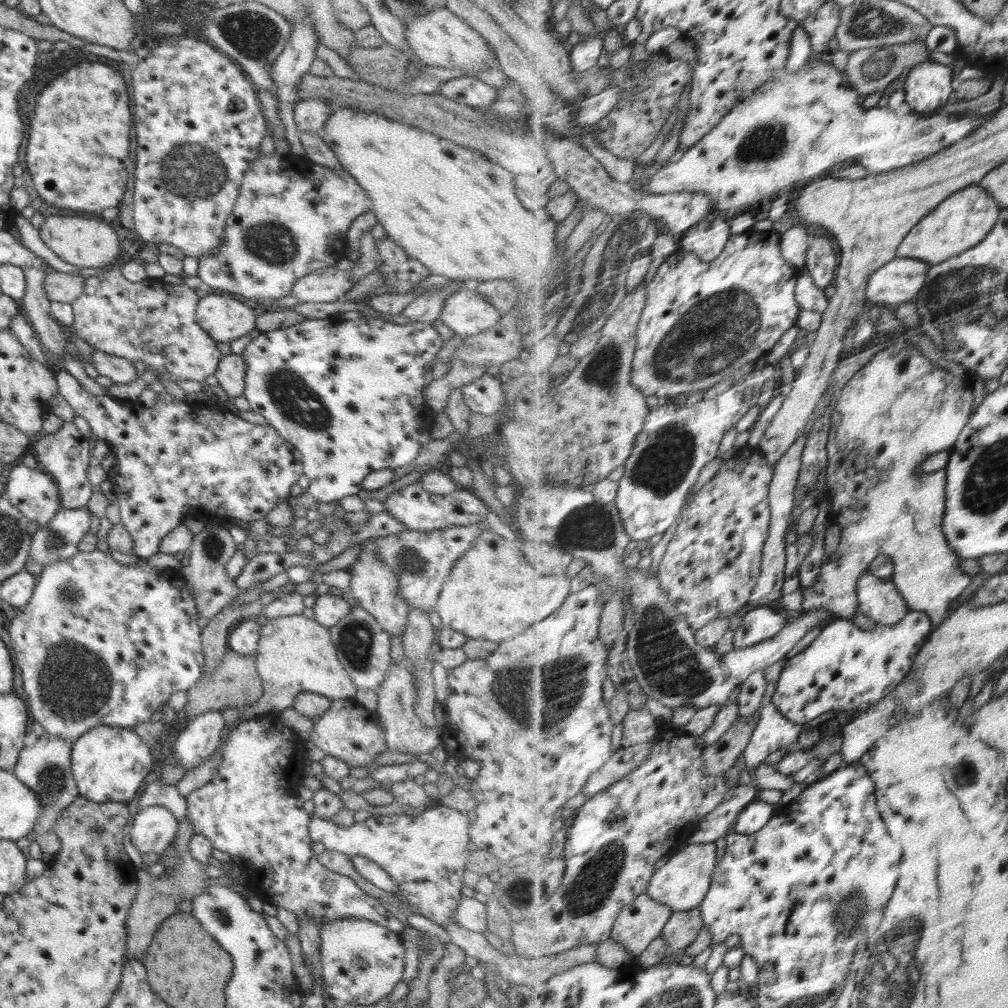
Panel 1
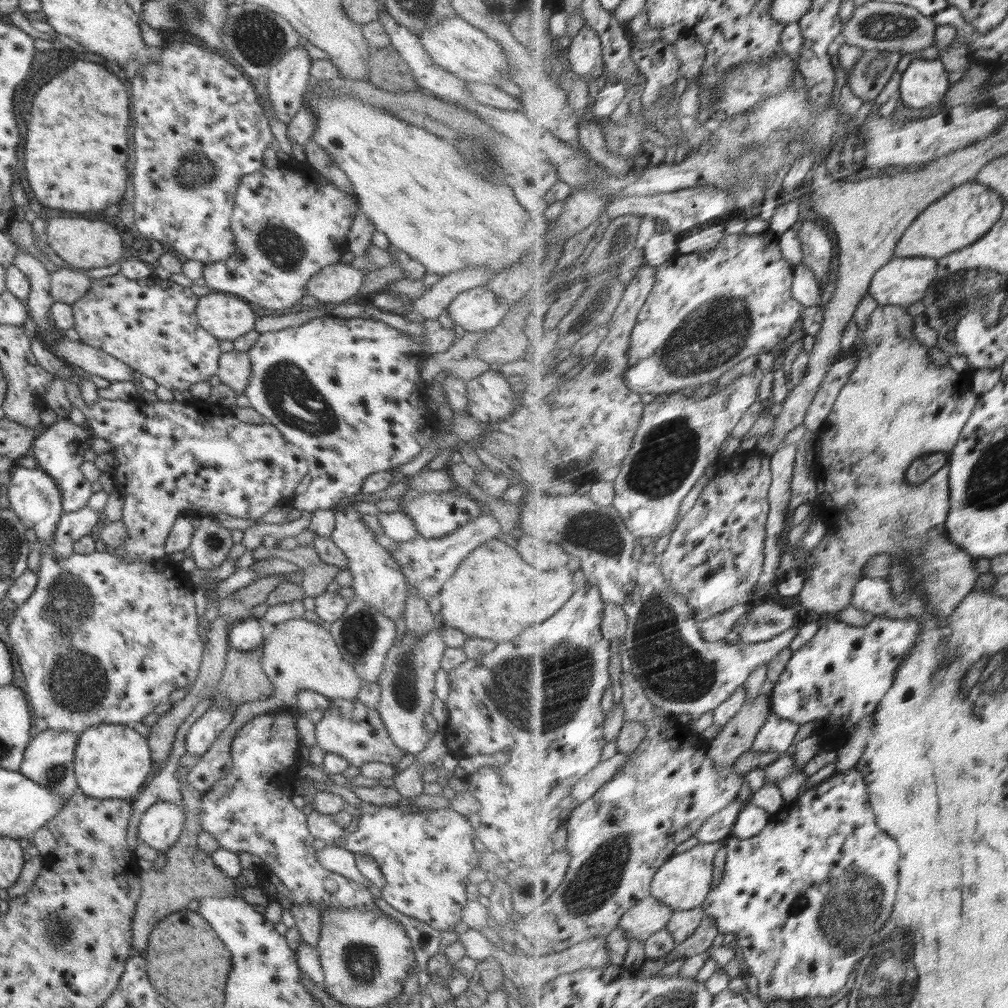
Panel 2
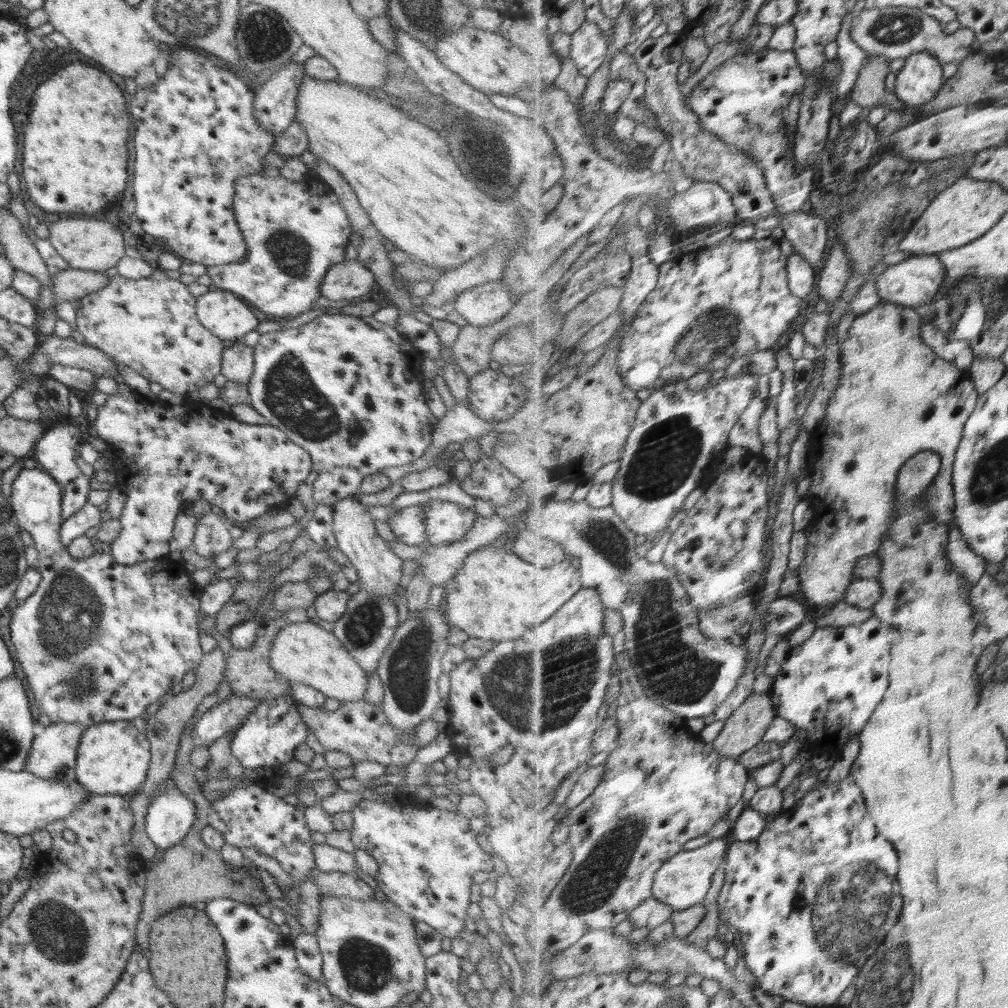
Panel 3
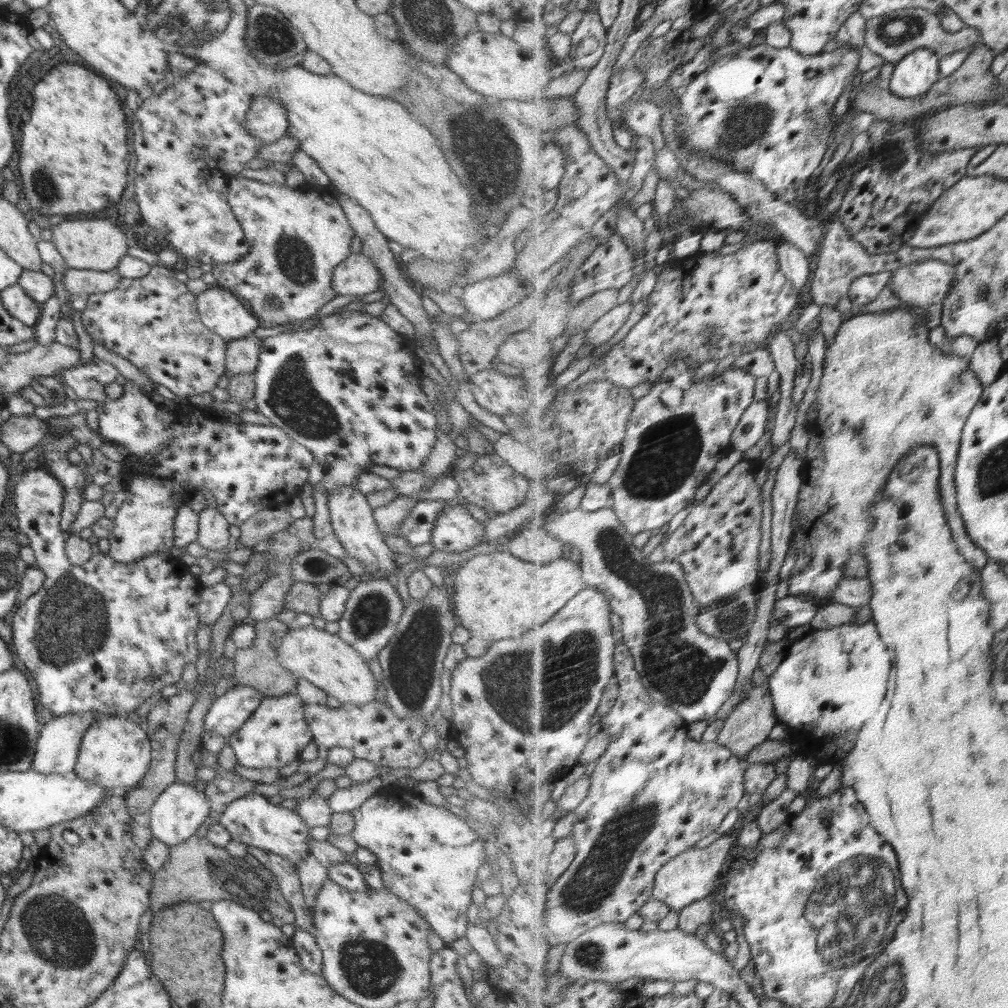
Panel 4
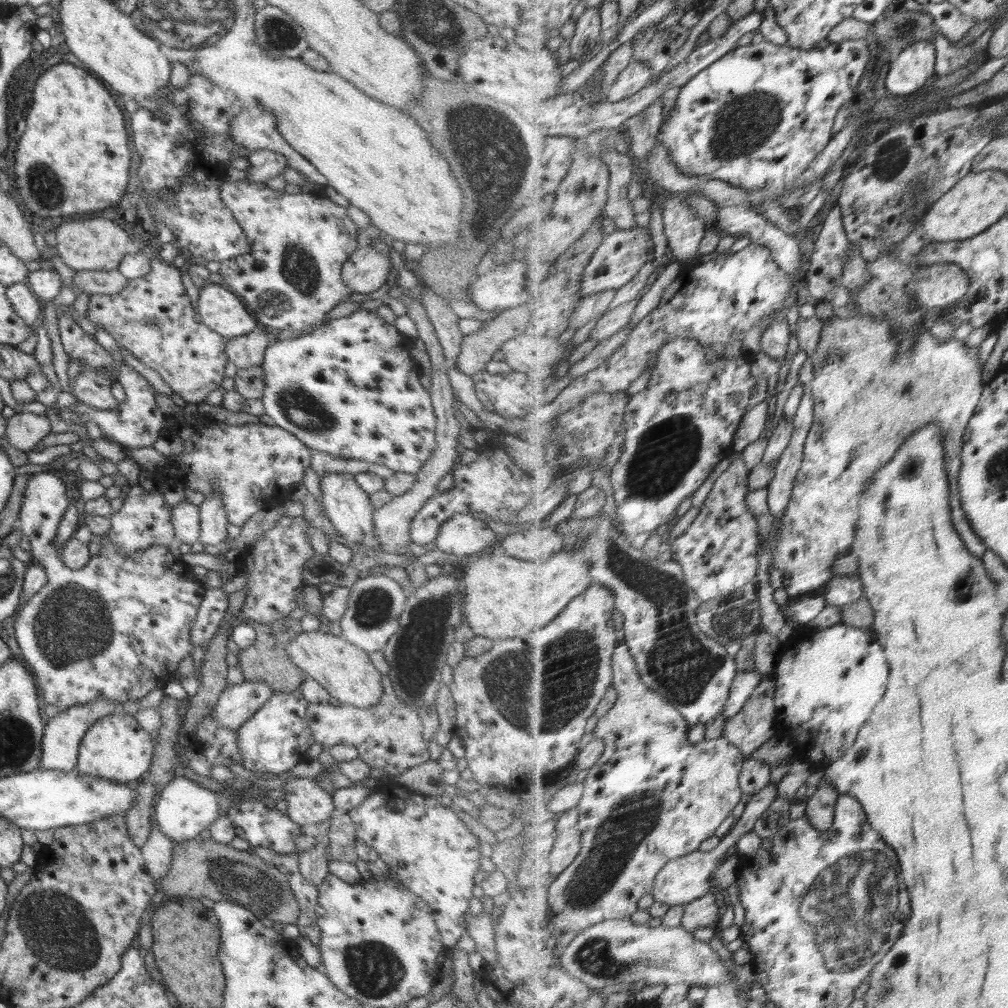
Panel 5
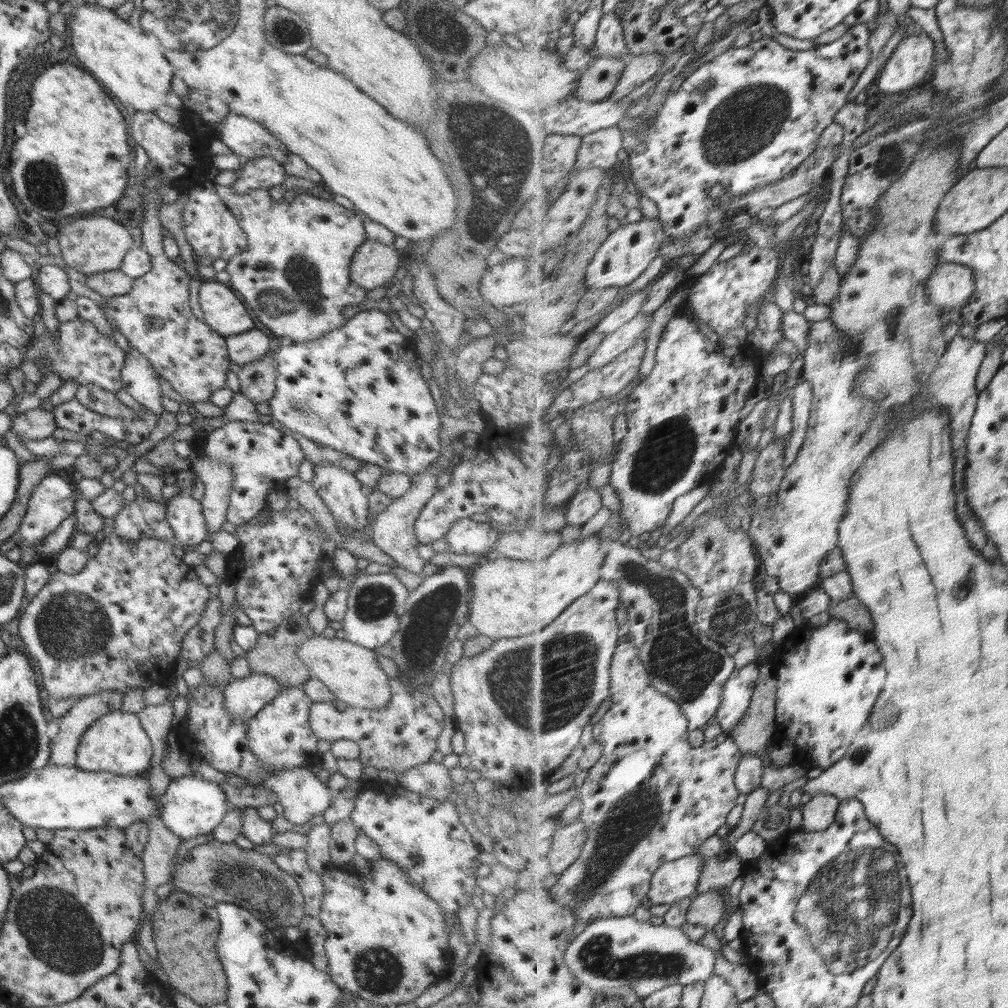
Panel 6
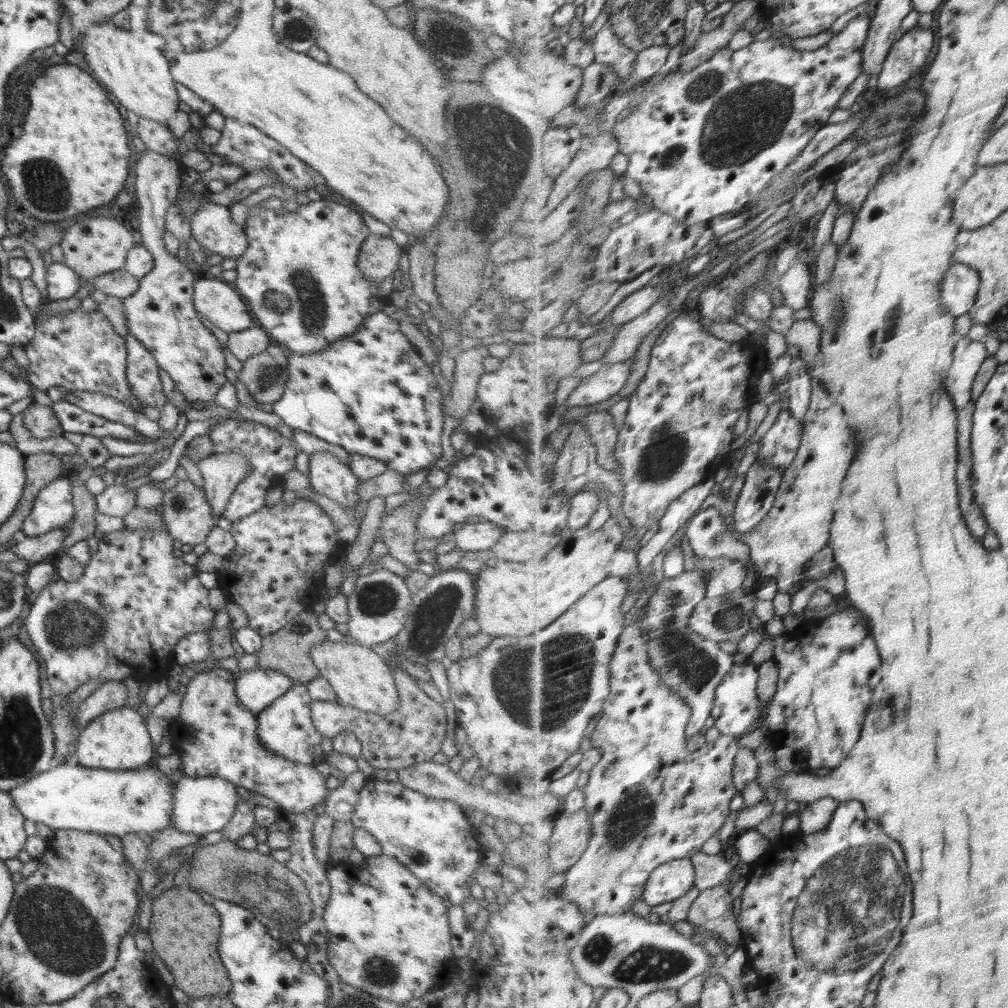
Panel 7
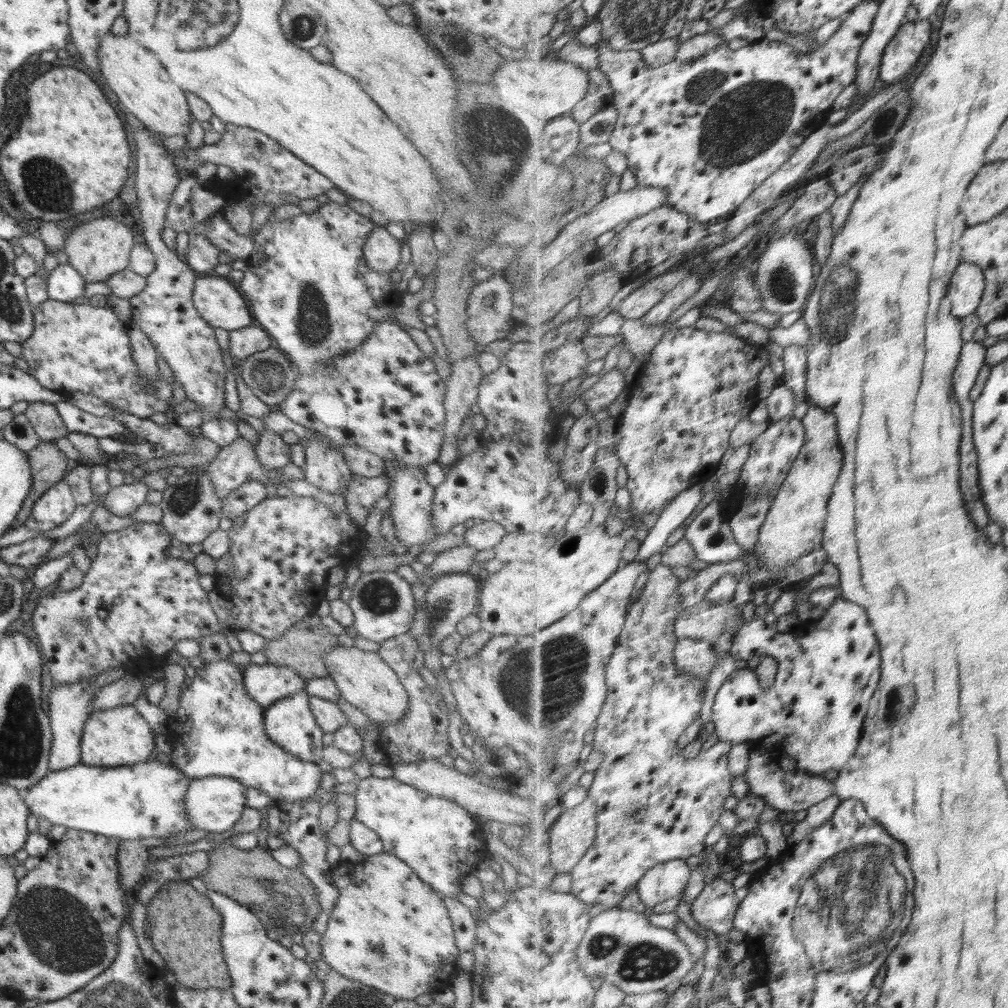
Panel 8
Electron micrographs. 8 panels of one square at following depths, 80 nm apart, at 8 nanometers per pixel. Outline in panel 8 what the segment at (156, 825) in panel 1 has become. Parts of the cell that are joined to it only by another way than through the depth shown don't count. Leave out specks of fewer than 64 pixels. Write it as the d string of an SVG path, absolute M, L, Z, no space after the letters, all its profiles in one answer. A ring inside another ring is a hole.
M209 776L200 779L189 779L189 787L185 794L185 811L196 830L206 830L208 833L223 833L234 829L246 806L245 784L238 780L223 776Z

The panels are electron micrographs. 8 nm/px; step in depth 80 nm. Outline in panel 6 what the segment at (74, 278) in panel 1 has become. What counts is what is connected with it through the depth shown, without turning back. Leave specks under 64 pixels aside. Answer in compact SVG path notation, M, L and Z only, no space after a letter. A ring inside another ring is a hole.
M119 268L86 275L88 288L106 298L125 295L135 283L135 279Z

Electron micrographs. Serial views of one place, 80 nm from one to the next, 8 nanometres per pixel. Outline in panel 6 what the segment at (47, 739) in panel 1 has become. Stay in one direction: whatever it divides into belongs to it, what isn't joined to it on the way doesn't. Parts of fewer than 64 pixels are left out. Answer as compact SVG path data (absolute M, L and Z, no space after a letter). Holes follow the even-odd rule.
M100 691L83 697L65 715L56 719L60 729L51 740L49 764L76 767L76 751L82 733L101 716L120 709L122 699L121 692Z

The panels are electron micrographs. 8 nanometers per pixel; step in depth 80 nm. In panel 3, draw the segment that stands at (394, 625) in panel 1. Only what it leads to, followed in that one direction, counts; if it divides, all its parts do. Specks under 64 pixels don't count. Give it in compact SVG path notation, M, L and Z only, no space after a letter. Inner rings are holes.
M355 495L348 496L344 500L334 503L333 510L333 533L340 549L357 570L357 578L360 581L360 591L377 597L388 597L395 602L400 584L407 585L411 576L402 573L404 560L398 558L388 543L380 537L374 519L370 516L366 506L361 504Z

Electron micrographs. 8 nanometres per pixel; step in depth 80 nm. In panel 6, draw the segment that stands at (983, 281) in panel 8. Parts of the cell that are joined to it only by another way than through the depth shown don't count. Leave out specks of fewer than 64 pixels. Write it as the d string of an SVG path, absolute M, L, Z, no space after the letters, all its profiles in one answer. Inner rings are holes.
M944 263L929 280L927 289L937 305L956 308L958 314L962 314L977 290L977 274L969 266Z

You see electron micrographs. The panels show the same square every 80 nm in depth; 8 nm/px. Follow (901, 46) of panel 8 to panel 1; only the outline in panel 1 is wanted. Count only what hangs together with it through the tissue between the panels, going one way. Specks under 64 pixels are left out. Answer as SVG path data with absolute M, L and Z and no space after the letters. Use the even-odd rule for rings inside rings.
M926 61L912 68L903 85L906 102L920 119L927 119L944 106L955 94L952 66L936 61Z

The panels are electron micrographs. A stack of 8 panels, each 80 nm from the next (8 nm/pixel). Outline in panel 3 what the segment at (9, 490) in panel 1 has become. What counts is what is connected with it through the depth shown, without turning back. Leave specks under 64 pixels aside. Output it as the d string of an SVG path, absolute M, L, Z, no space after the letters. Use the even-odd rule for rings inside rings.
M40 468L22 469L12 485L11 505L15 524L23 531L30 533L34 539L33 546L38 550L38 566L34 568L42 575L38 588L22 604L13 610L12 622L10 622L10 636L12 644L16 648L18 662L23 665L28 682L34 692L36 706L42 713L47 714L53 723L74 723L80 725L83 730L93 724L105 723L106 721L129 721L146 712L150 704L157 700L165 700L168 692L175 684L180 684L182 678L188 672L194 672L205 655L200 648L198 611L200 608L199 594L201 589L193 581L193 574L186 570L184 562L175 561L170 556L158 557L133 565L120 564L112 555L104 551L94 552L82 559L74 558L64 547L60 540L61 522L61 487L46 471Z

